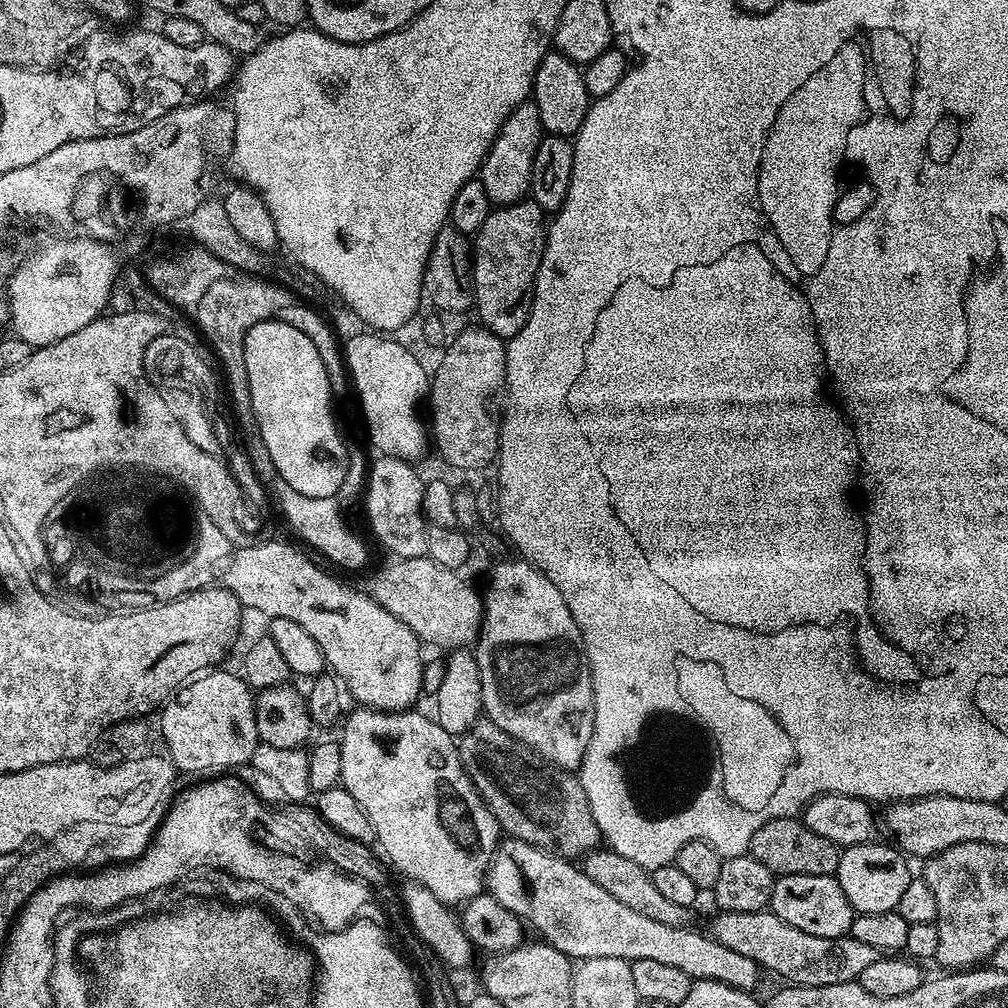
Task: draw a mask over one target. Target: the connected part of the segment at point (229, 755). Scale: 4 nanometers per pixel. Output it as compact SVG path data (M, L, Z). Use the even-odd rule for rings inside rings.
M226 672L200 680L200 684L188 688L184 696L173 696L163 706L159 718L164 735L163 747L181 773L216 774L221 770L236 770L239 764L247 765L251 761L260 743L253 689L243 677Z

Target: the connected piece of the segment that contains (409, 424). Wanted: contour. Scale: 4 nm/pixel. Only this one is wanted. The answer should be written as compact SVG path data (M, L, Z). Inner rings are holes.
M368 334L372 336L356 336L348 344L348 350L346 346L346 367L347 371L350 373L351 383L354 385L354 388L357 388L360 391L360 404L364 407L364 420L368 423L368 432L372 435L372 440L377 444L381 449L379 450L385 456L397 456L399 460L406 460L409 462L416 462L416 459L424 452L424 440L426 444L426 424L420 421L420 404L422 408L422 401L425 399L426 393L430 388L430 376L426 371L424 373L424 368L420 365L420 360L407 348L404 344L399 344L396 341L396 338L389 338L384 334Z

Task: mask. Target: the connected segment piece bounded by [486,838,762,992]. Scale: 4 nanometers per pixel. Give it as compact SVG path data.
M505 839L497 847L492 855L492 864L488 868L486 892L495 898L510 914L514 914L523 920L529 929L537 932L543 943L554 946L564 956L573 961L589 960L590 958L622 958L629 962L647 958L669 964L678 970L685 972L692 981L713 980L722 982L726 986L740 988L744 992L752 992L755 984L762 977L762 969L750 958L730 950L730 946L722 946L710 934L704 936L695 932L692 926L679 928L678 926L666 926L666 922L658 922L654 918L645 918L642 914L630 910L623 902L618 902L602 886L597 886L593 880L586 878L583 867L576 868L571 859L555 856L553 852L547 852L541 848L530 846L521 840Z

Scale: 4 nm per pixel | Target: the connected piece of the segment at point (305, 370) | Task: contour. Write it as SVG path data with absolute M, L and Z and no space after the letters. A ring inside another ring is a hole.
M277 318L258 322L246 334L245 338L245 368L248 379L248 402L252 406L252 416L255 427L260 428L261 436L270 452L270 459L276 467L275 475L284 479L289 486L298 491L299 494L306 494L306 498L330 498L339 493L340 487L345 487L348 466L348 451L344 446L345 437L336 429L336 420L332 417L332 400L334 401L333 384L327 378L326 366L323 364L321 355L318 354L317 347L314 346L310 338L296 330L294 326Z

